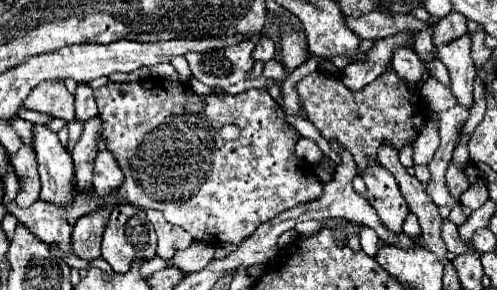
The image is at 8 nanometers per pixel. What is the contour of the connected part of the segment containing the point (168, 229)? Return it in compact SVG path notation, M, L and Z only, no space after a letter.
M146 209L146 215L148 215L148 219L154 225L156 235L158 235L156 255L160 259L170 261L178 249L186 249L194 241L182 227L174 227L174 225L166 223L162 213L158 213L154 209Z

